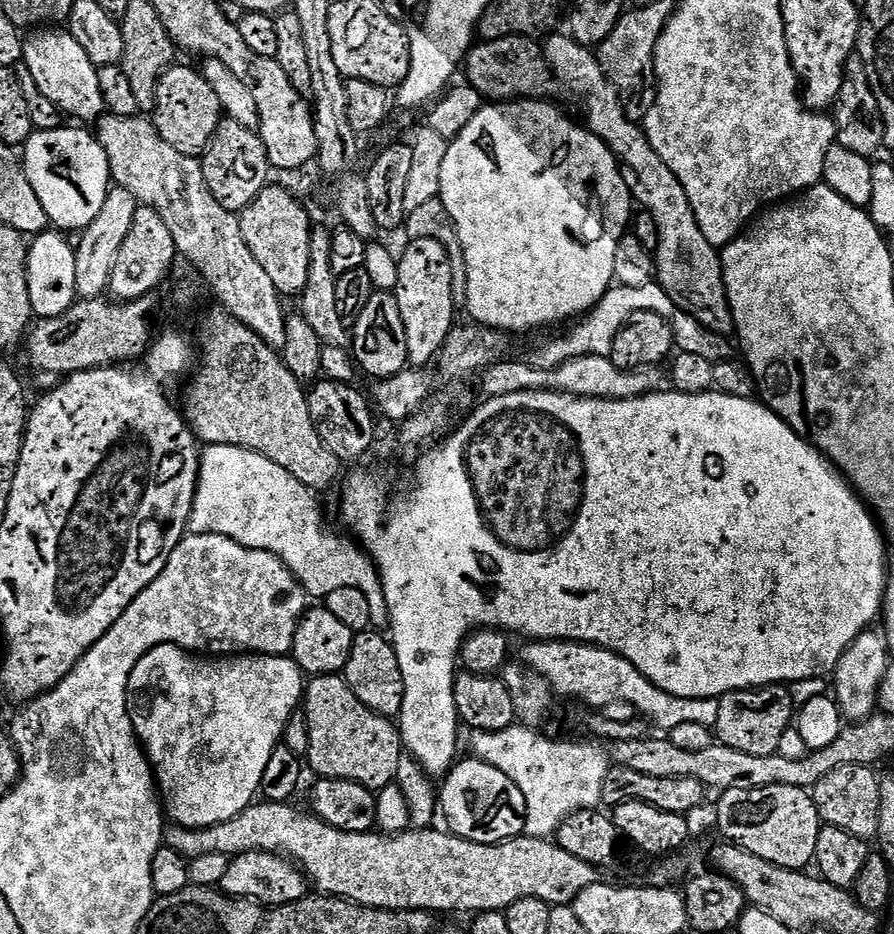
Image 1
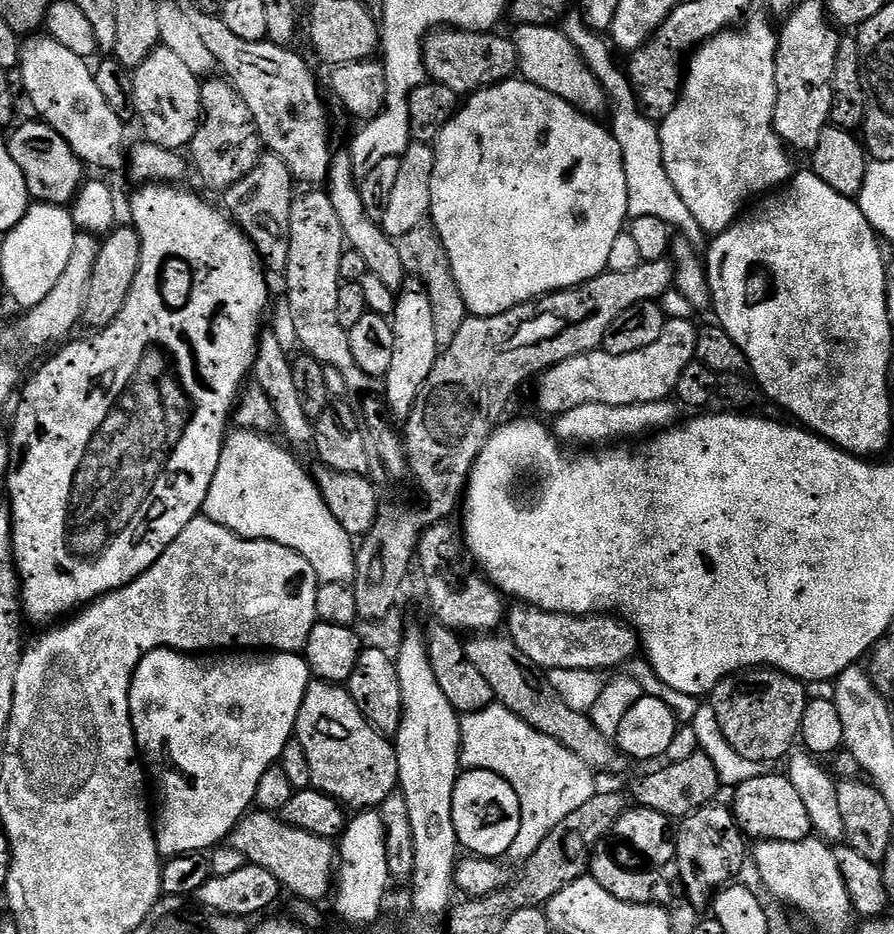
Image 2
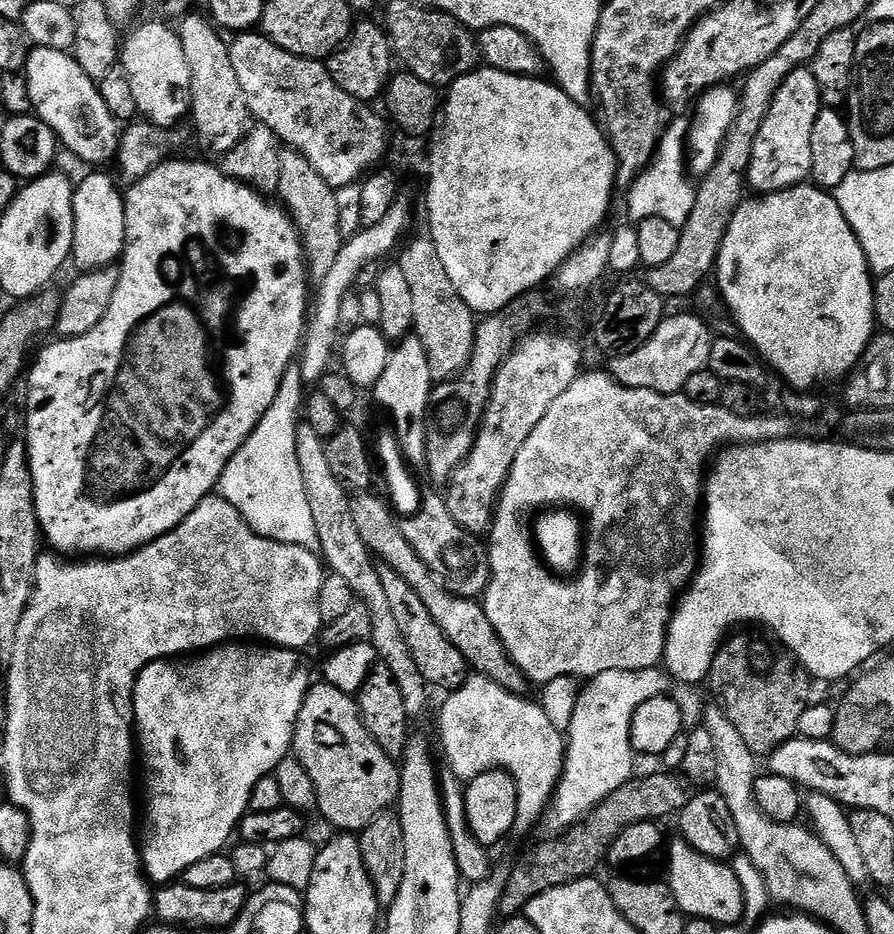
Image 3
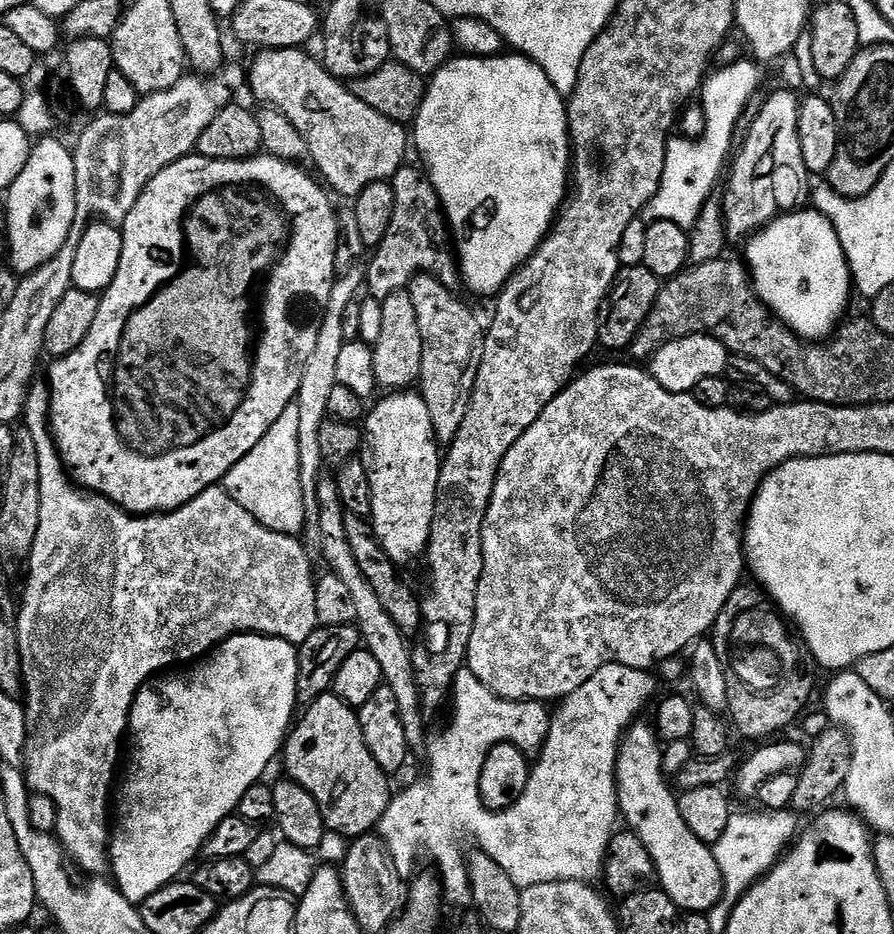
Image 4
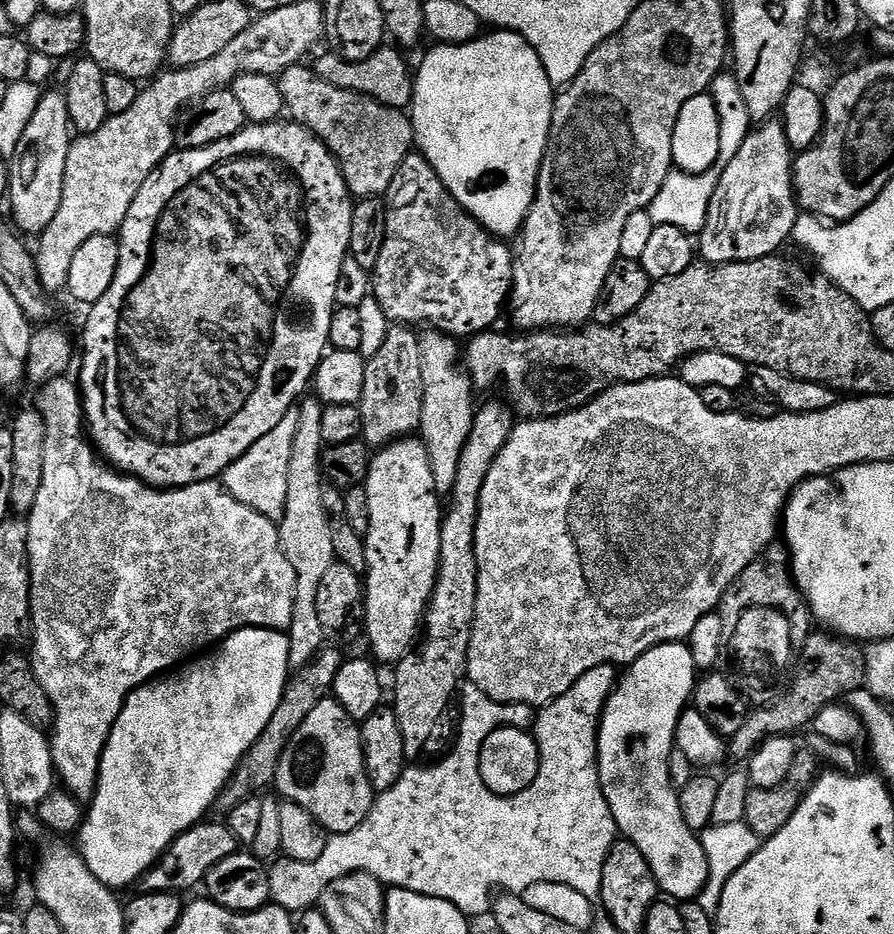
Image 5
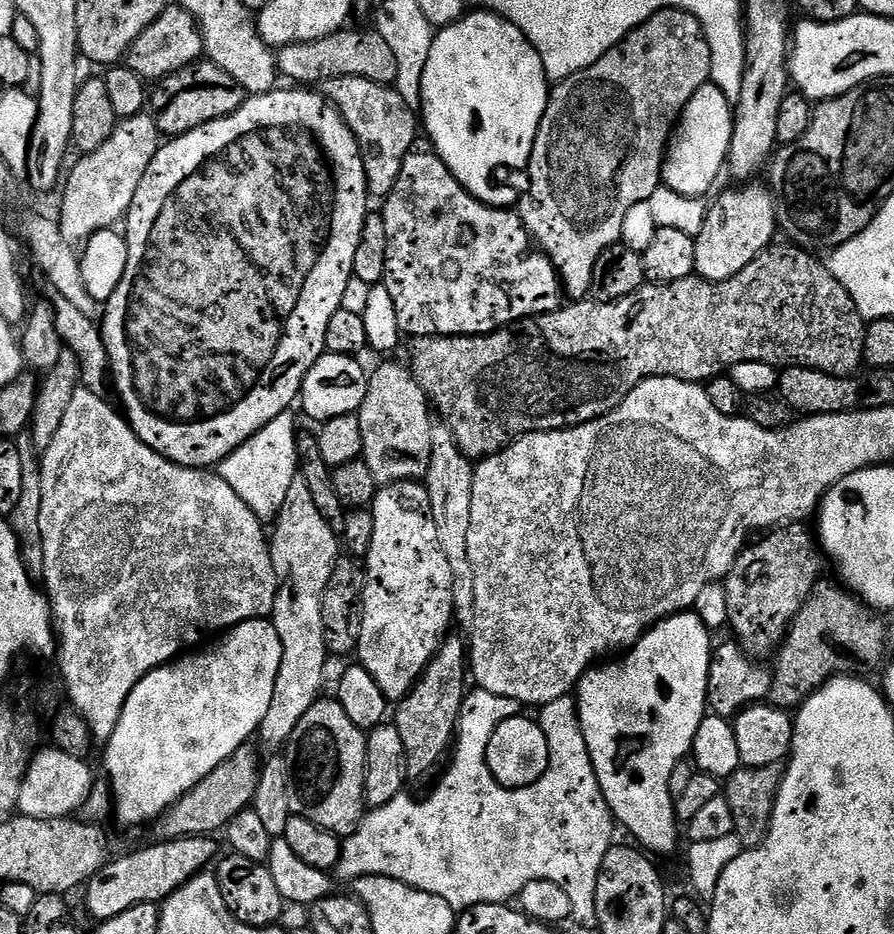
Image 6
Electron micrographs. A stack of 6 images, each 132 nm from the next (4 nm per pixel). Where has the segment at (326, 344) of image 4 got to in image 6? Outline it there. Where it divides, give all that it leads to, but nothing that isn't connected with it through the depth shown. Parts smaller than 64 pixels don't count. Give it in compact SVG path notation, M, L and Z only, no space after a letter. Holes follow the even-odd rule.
M297 474L294 482L290 482L290 490L286 493L286 502L282 502L282 510L276 516L274 527L270 532L270 547L274 570L281 585L276 590L274 610L270 617L274 630L278 630L278 638L282 642L282 662L278 666L278 678L274 682L274 698L270 698L270 710L266 710L266 718L260 723L258 740L264 744L287 745L290 734L294 734L294 726L321 699L324 688L324 671L328 668L330 653L326 646L326 638L322 630L322 594L330 582L330 574L336 561L341 559L342 544L338 533L322 518L318 506L314 506L314 498L310 495L310 486L306 486L306 478Z

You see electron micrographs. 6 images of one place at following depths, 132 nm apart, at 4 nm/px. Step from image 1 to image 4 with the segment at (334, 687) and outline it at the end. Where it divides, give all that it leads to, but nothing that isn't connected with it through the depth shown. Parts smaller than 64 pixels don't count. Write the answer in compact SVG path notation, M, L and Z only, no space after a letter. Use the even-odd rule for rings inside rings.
M334 695L319 696L313 704L303 709L304 717L293 723L287 741L282 749L282 761L287 779L298 782L302 790L310 790L314 802L322 810L324 827L329 832L337 832L345 838L367 836L379 825L382 814L386 814L388 804L394 795L394 788L388 785L389 773L374 762L366 738L362 738L362 726L357 709L351 708Z

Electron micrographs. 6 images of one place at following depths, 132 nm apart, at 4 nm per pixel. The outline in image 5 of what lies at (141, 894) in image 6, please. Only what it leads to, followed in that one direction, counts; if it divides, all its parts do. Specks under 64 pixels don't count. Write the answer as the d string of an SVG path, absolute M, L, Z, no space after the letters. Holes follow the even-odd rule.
M201 822L186 830L160 856L160 860L142 878L144 892L175 892L184 894L187 888L200 888L204 879L222 862L238 850L234 834L230 834L227 823L208 824Z

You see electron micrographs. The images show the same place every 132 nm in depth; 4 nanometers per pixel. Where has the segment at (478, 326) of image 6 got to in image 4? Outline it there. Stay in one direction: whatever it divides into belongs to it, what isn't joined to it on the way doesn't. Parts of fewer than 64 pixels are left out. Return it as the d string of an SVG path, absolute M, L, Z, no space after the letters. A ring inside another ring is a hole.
M405 166L392 175L394 218L390 221L390 230L386 230L386 238L382 238L380 245L371 253L372 261L371 256L367 261L366 292L371 299L382 301L390 298L390 294L405 291L416 276L433 276L450 289L455 289L456 283L461 283L458 257L444 208L440 205L432 181L417 168ZM392 272L397 272L396 280L392 280Z

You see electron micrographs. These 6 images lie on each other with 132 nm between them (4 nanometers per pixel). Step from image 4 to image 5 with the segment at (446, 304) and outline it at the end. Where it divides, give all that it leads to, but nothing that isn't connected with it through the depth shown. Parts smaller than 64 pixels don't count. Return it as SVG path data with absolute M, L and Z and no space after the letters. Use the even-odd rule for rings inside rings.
M435 330L425 332L428 333L420 336L424 401L418 436L430 454L430 468L434 470L437 492L448 494L456 484L458 464L462 462L462 452L466 450L478 404L472 401L472 377L461 367L462 348L456 345L459 344L457 337Z

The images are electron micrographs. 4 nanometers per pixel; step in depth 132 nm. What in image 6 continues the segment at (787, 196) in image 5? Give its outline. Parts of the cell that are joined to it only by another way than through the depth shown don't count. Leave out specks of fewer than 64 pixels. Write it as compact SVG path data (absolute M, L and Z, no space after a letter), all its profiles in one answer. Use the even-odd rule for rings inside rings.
M748 182L743 186L736 186L733 192L724 192L713 204L707 205L704 213L704 225L694 238L696 242L694 246L695 275L700 276L703 280L734 278L734 274L738 274L738 270L746 270L746 266L750 266L750 262L754 262L754 258L758 258L758 254L777 239L776 199L765 185L763 188L762 185L756 183Z

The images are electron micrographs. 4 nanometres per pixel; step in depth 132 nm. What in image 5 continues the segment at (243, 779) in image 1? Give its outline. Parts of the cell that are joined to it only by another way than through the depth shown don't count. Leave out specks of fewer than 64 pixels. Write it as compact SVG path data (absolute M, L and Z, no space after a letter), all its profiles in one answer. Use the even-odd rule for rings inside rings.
M243 628L230 633L225 640L221 640L219 644L215 645L214 650L205 651L203 654L189 659L179 670L173 671L163 678L153 678L147 684L142 684L131 692L122 706L122 714L118 714L118 722L114 722L114 730L110 730L110 738L106 742L100 759L100 777L96 783L96 792L87 805L86 815L78 833L80 857L84 859L90 874L94 874L94 878L98 878L107 888L113 890L121 890L120 888L134 883L135 880L137 883L159 862L161 854L177 838L207 817L204 815L211 810L212 804L214 808L219 801L221 792L232 779L232 775L236 773L240 760L250 750L250 746L254 746L254 742L258 742L262 730L266 730L266 722L270 722L270 718L274 718L274 710L278 710L278 702L282 702L284 688L290 683L289 658L290 646L285 633L275 632L273 628Z

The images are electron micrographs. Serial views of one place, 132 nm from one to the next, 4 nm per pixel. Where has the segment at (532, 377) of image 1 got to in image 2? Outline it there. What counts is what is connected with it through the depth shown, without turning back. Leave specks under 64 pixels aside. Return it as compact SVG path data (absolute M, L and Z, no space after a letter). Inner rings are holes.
M669 319L664 325L662 338L634 354L610 354L603 350L578 354L578 358L566 358L558 366L548 368L538 377L536 404L552 418L569 412L583 404L606 406L634 406L646 402L669 399L682 378L682 370L696 359L698 328L688 320Z

